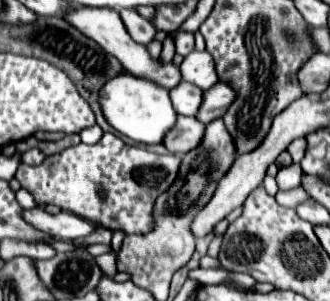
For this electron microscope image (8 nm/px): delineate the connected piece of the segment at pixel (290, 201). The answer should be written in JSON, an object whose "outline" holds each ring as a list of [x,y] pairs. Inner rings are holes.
{"outline":[[[302,185],[289,191],[279,191],[275,195],[276,201],[281,206],[296,207],[300,203],[309,199],[310,196],[305,192]]]}

